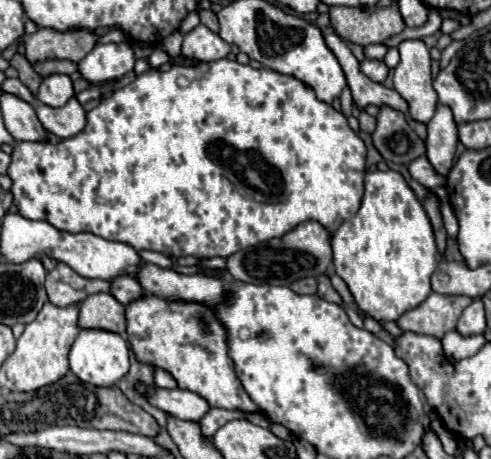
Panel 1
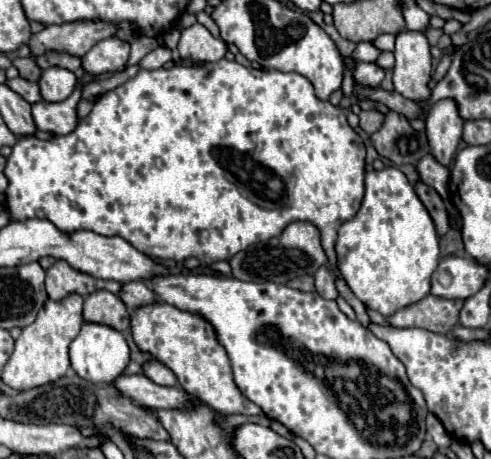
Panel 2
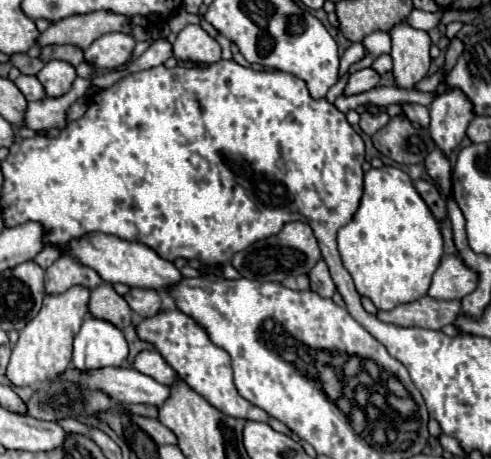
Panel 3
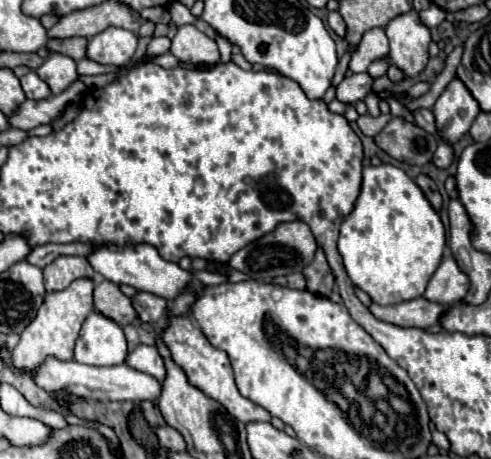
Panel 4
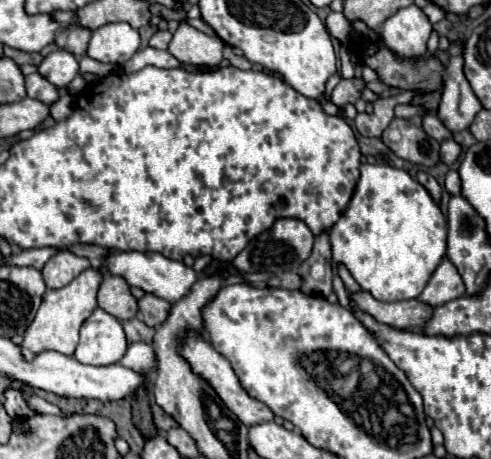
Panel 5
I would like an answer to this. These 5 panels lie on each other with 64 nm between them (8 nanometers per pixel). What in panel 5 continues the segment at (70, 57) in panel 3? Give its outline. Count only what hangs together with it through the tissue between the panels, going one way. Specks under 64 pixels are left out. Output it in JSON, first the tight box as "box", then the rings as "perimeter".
{"box":[54,24,92,58],"perimeter":[[[70,24],[70,26],[60,28],[60,30],[56,32],[54,44],[56,44],[58,48],[66,50],[66,52],[72,52],[76,58],[80,58],[82,54],[86,54],[90,36],[92,36],[90,30],[80,28],[80,26],[76,26],[76,24]]]}

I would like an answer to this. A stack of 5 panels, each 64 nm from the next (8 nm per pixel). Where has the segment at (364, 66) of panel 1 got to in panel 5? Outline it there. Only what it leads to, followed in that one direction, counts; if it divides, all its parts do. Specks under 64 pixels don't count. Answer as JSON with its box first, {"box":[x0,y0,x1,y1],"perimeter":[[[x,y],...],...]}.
{"box":[332,78,366,106],"perimeter":[[[350,78],[350,80],[340,80],[340,84],[334,88],[332,92],[332,102],[336,106],[344,106],[344,104],[354,104],[360,96],[362,96],[362,90],[366,88],[366,82],[362,78]]]}

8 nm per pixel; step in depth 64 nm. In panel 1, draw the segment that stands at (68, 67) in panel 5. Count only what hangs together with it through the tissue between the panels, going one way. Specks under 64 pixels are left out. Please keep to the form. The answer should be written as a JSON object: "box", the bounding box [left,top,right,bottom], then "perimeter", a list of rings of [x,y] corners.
{"box":[38,74,74,108],"perimeter":[[[52,74],[42,80],[38,90],[38,100],[50,108],[64,106],[74,96],[72,80],[64,74]]]}

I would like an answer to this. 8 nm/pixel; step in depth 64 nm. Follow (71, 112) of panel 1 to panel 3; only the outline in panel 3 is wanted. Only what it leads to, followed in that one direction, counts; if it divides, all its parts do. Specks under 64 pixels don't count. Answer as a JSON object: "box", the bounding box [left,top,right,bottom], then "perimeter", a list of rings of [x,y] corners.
{"box":[26,78,90,130],"perimeter":[[[76,78],[74,86],[68,94],[60,96],[60,98],[44,98],[38,102],[28,102],[28,110],[26,110],[26,128],[32,130],[50,130],[50,128],[58,128],[62,130],[68,124],[68,108],[86,94],[86,90],[90,88],[90,78]]]}

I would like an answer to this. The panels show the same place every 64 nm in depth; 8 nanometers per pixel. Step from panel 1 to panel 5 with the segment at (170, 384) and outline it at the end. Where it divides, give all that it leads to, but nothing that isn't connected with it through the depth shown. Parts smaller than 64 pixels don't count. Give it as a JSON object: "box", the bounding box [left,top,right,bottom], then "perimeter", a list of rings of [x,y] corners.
{"box":[120,342,156,374],"perimeter":[[[134,342],[128,346],[128,352],[124,354],[124,358],[120,360],[120,364],[124,364],[126,368],[132,368],[140,374],[156,374],[156,354],[154,348],[150,344],[144,342]]]}

